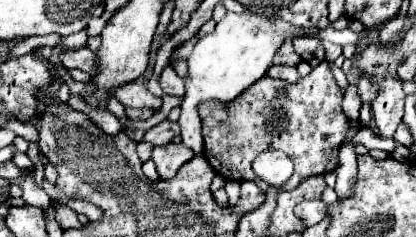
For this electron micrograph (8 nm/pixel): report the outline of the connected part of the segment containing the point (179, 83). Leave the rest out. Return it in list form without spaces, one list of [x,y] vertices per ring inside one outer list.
[[[167,66],[167,68],[163,70],[163,74],[161,74],[159,80],[161,80],[163,92],[173,94],[173,96],[177,96],[177,98],[183,96],[183,92],[185,92],[185,90],[183,90],[183,78],[179,78],[171,66]]]

